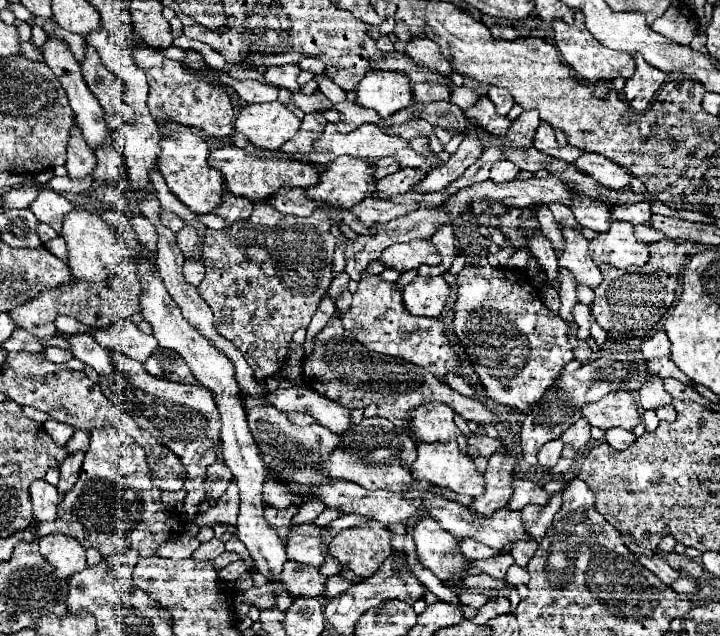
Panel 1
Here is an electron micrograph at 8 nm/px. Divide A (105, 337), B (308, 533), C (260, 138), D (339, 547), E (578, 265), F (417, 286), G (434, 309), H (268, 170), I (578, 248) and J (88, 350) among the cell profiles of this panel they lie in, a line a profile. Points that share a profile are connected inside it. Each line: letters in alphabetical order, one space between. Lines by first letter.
A
B
C
D
E I
F G
H
J

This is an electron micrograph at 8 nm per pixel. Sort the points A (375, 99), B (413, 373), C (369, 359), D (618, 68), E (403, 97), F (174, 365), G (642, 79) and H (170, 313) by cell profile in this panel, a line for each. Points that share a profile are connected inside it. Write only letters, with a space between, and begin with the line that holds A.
A E
B C
D
F
G
H

